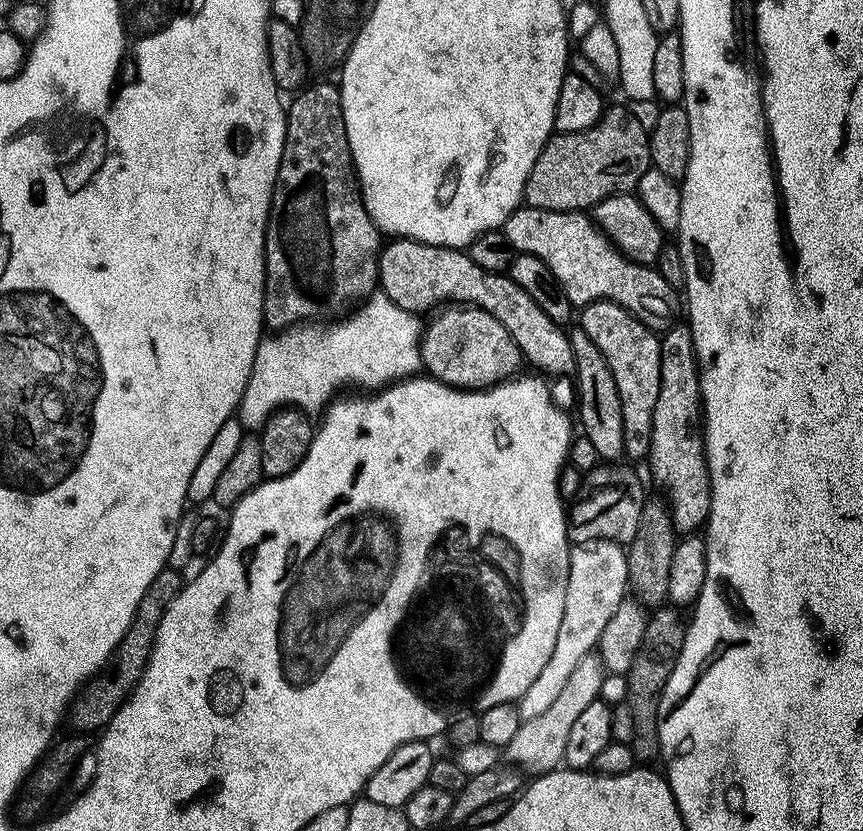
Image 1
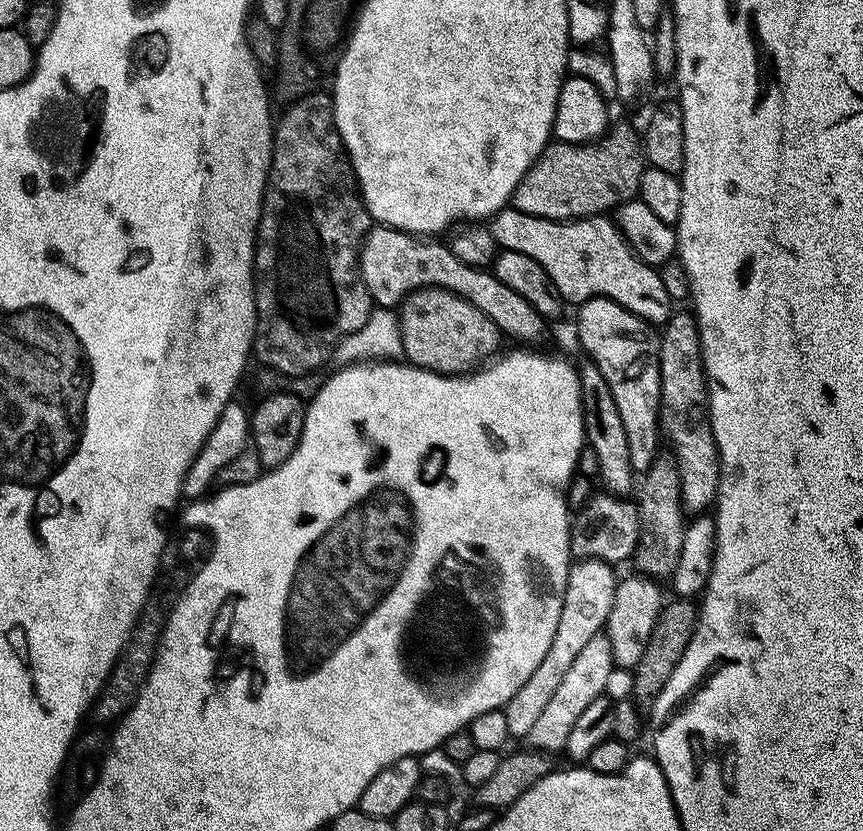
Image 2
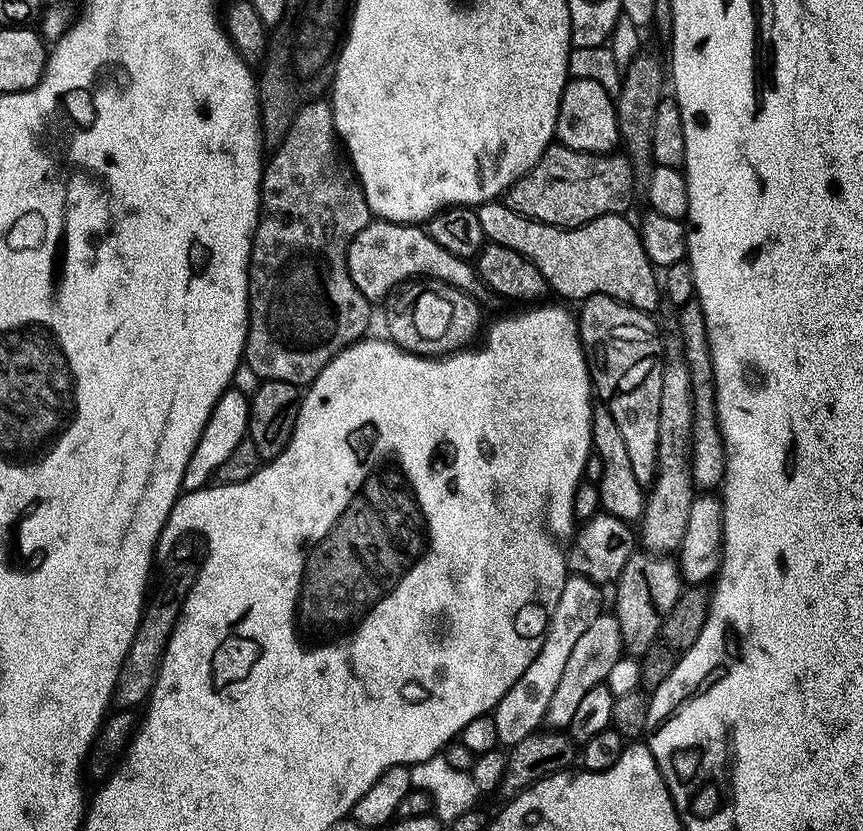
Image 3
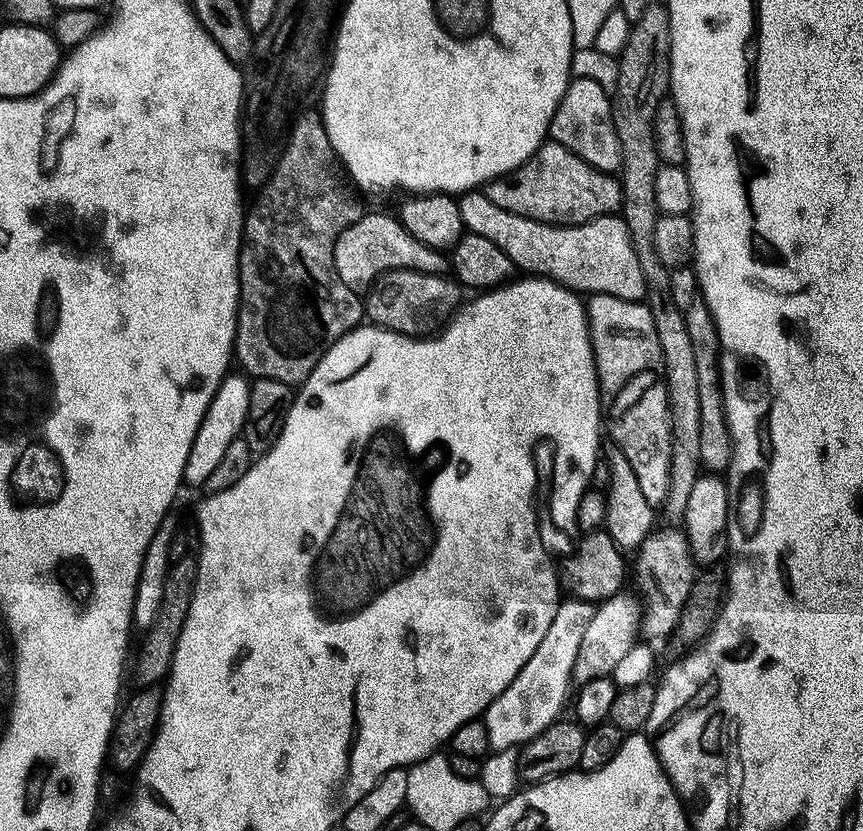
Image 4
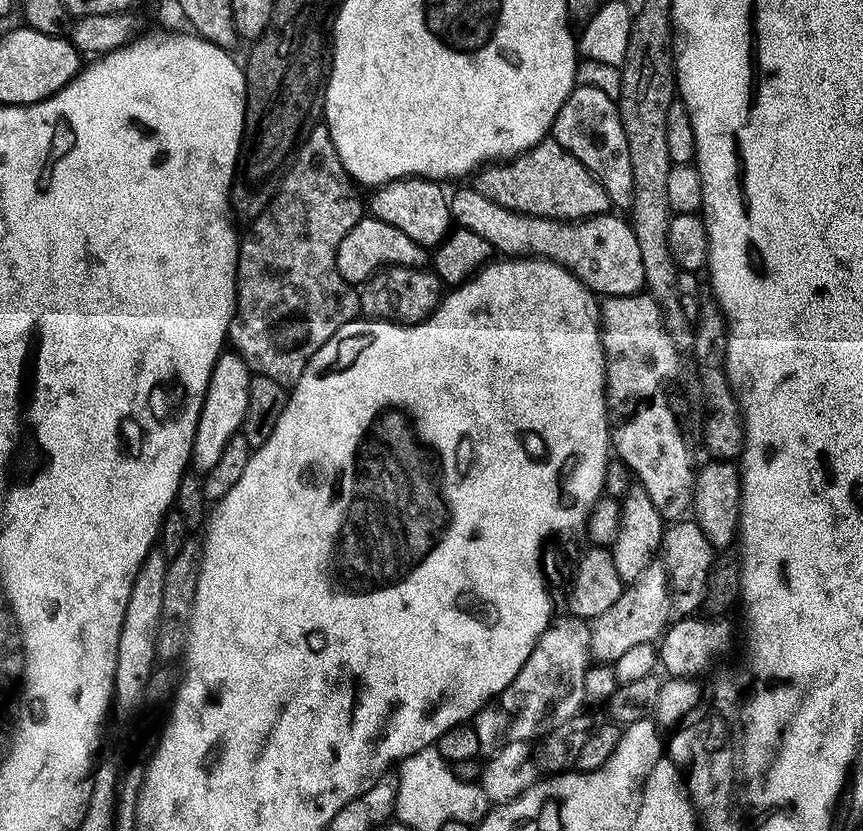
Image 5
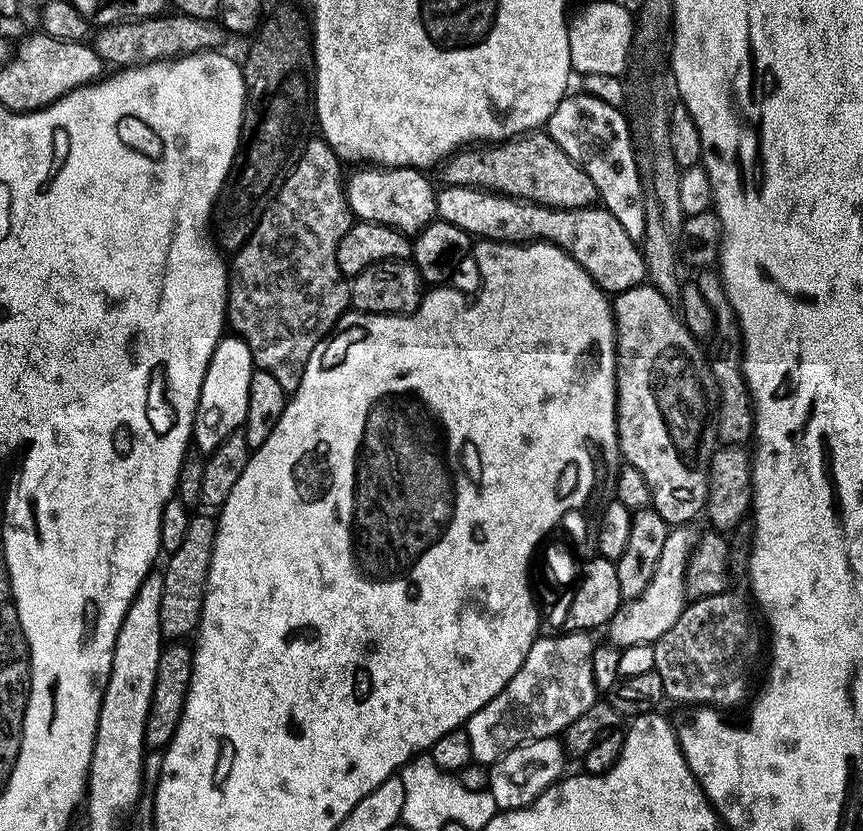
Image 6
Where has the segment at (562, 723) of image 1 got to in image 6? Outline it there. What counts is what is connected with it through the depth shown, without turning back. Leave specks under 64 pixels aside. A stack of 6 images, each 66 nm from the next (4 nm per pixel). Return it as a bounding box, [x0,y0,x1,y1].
[606,526,698,650]

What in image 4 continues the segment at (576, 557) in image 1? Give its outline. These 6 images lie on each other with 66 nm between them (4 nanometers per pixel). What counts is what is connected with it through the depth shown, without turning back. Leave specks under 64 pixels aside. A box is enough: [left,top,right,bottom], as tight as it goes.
[482,599,593,752]

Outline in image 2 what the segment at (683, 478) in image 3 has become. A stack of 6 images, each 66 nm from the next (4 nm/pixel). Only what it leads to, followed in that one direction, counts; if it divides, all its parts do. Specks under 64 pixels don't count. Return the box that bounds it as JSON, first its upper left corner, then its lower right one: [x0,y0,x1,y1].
[634,454,686,582]

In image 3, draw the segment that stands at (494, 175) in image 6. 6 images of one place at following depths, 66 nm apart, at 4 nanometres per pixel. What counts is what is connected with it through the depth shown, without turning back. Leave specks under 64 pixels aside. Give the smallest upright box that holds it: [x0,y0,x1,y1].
[502,142,634,228]

